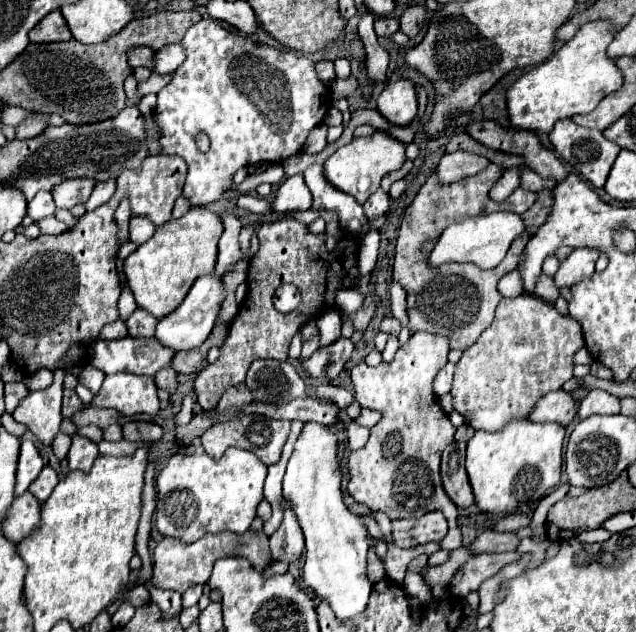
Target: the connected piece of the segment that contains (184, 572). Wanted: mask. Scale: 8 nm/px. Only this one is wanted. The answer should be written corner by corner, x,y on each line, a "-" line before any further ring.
252,529
248,533
244,533
242,537
236,537
234,533
216,533
216,535
208,533
202,539
198,539
196,543
182,543
180,539
164,537
154,549
152,585
160,587
160,589
172,589
178,593
184,593
194,583
206,585
212,575
214,561
224,555
242,555
242,557
250,559
252,565
256,565
256,569
264,569
272,559
270,549
268,549
268,537
264,533
254,533

